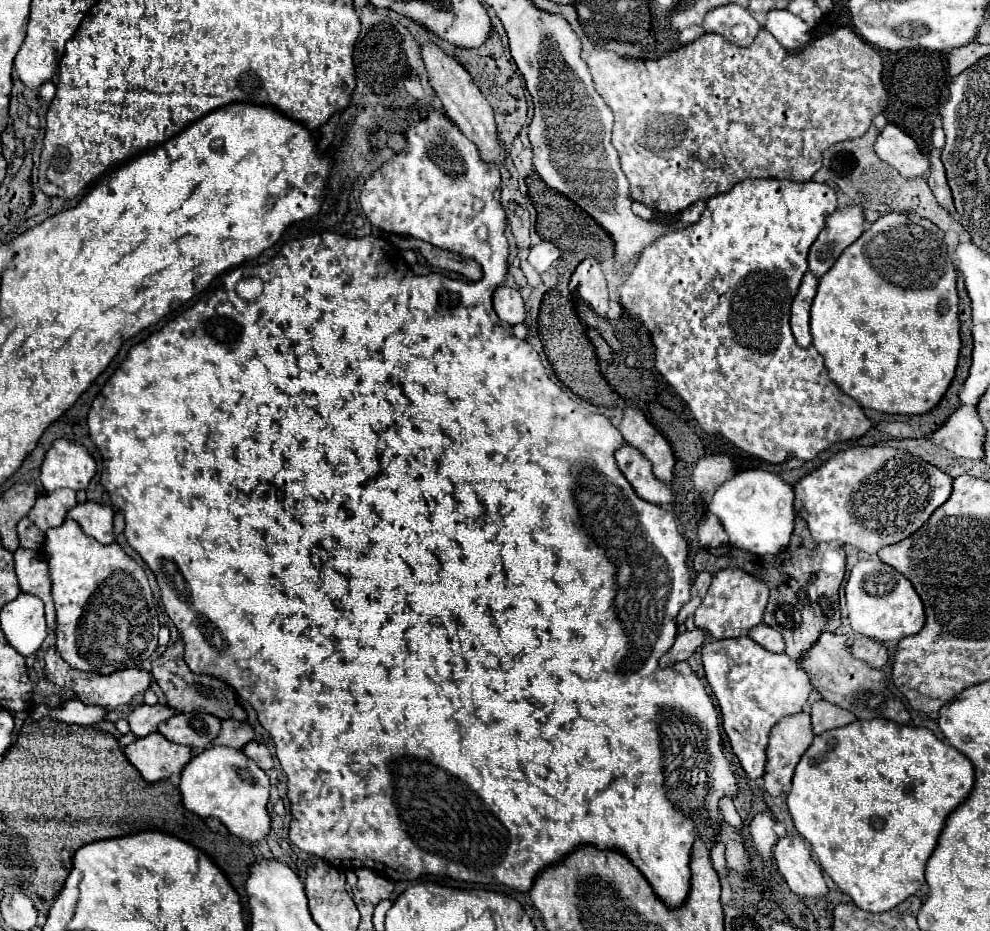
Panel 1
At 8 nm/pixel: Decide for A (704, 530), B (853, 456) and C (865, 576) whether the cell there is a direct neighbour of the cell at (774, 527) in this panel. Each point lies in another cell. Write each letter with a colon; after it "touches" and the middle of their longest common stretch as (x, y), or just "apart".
A: touches (721, 524)
B: touches (793, 501)
C: apart

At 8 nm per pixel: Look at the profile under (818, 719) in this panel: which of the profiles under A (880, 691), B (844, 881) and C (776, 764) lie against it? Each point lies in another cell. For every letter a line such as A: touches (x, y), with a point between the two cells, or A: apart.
A: touches (840, 707)
B: touches (836, 728)
C: touches (811, 724)

